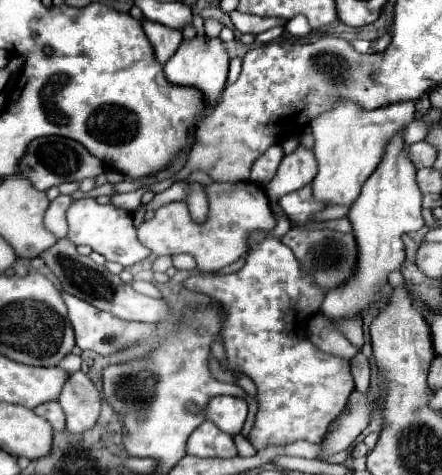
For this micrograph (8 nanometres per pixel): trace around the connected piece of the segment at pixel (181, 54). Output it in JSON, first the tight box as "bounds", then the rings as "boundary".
{"bounds":[165,39,229,111],"boundary":[[[191,39],[183,41],[177,53],[165,63],[165,77],[171,85],[185,85],[185,87],[195,87],[201,91],[205,111],[211,111],[225,89],[227,83],[227,71],[229,71],[229,55],[221,39]]]}

